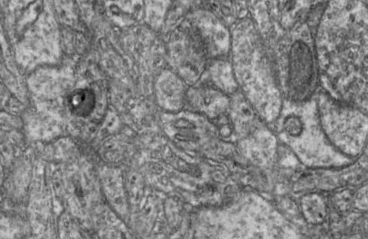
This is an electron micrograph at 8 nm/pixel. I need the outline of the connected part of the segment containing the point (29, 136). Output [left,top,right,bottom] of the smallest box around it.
[20,57,76,146]

